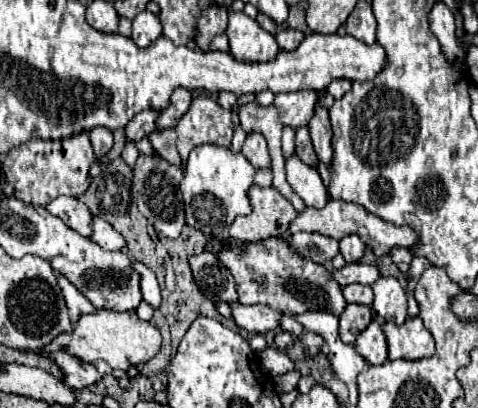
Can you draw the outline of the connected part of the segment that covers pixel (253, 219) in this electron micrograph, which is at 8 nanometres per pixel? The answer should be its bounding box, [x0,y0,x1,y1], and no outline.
[229,188,297,242]

